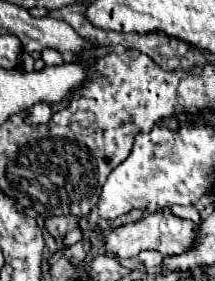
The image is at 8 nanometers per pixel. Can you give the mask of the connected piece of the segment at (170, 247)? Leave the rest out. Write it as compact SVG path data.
M163 209L163 211L151 213L151 215L143 215L137 223L109 229L105 233L105 247L111 253L115 253L117 257L135 257L145 249L155 249L163 255L181 255L181 253L189 251L191 247L195 247L197 237L199 237L199 223L179 219L169 209Z

